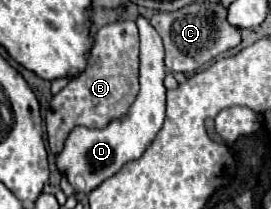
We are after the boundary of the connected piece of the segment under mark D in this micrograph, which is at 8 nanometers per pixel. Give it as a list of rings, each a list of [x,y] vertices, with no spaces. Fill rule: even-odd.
[[[137,19],[139,35],[141,35],[141,89],[133,105],[129,107],[127,115],[121,119],[113,119],[103,129],[89,129],[89,127],[75,127],[65,141],[65,149],[57,155],[59,171],[67,171],[69,183],[77,193],[93,191],[101,181],[115,175],[127,161],[141,157],[145,147],[153,141],[157,131],[165,119],[165,63],[163,63],[163,43],[157,31],[149,25],[147,19]]]

